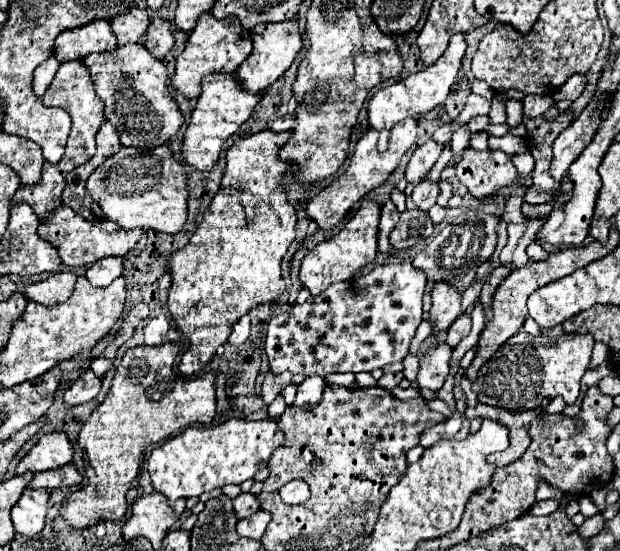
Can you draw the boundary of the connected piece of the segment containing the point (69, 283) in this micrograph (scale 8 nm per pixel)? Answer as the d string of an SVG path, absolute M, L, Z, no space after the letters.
M67 271L53 273L45 281L29 285L25 289L25 295L27 295L27 299L33 299L45 307L55 305L55 303L63 303L73 293L75 279L77 277L73 273L67 273Z

